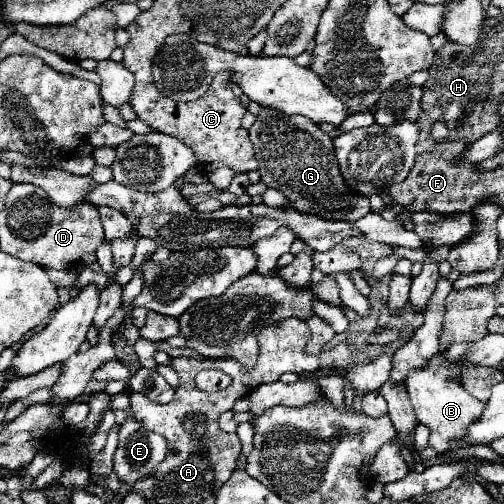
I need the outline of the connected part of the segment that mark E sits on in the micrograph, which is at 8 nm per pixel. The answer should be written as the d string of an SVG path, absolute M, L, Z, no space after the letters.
M127 419L119 429L113 473L119 481L133 485L151 475L167 455L167 443L159 433L147 431L139 421Z

